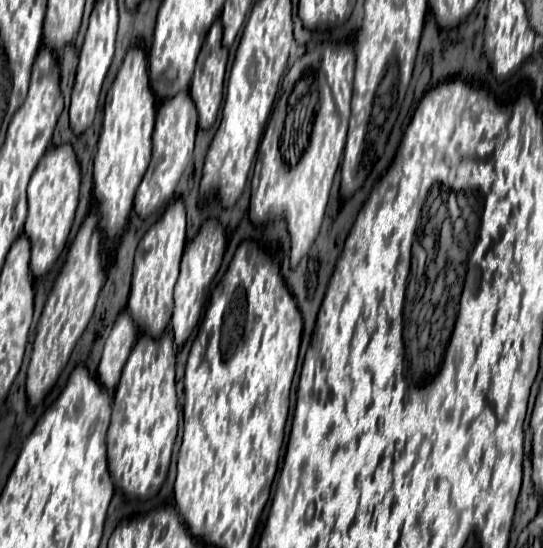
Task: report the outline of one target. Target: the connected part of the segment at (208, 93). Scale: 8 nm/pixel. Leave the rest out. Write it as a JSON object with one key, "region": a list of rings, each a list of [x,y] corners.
{"region":[[[219,18],[213,22],[199,52],[189,94],[199,112],[199,128],[211,128],[223,100],[223,80],[227,70],[227,48],[221,44],[223,28]]]}

